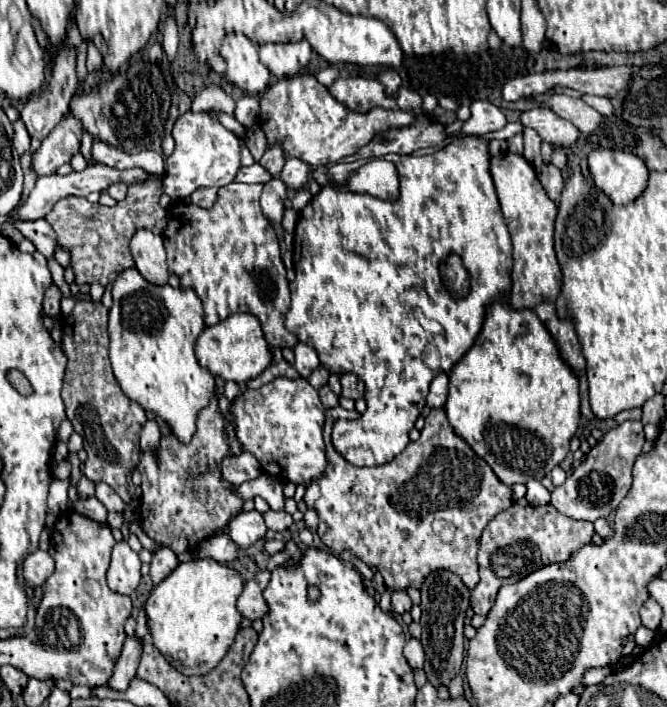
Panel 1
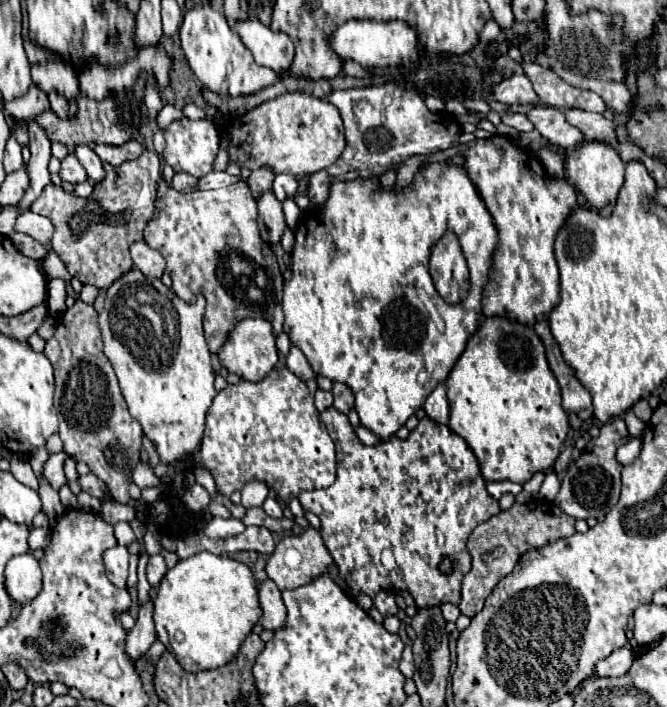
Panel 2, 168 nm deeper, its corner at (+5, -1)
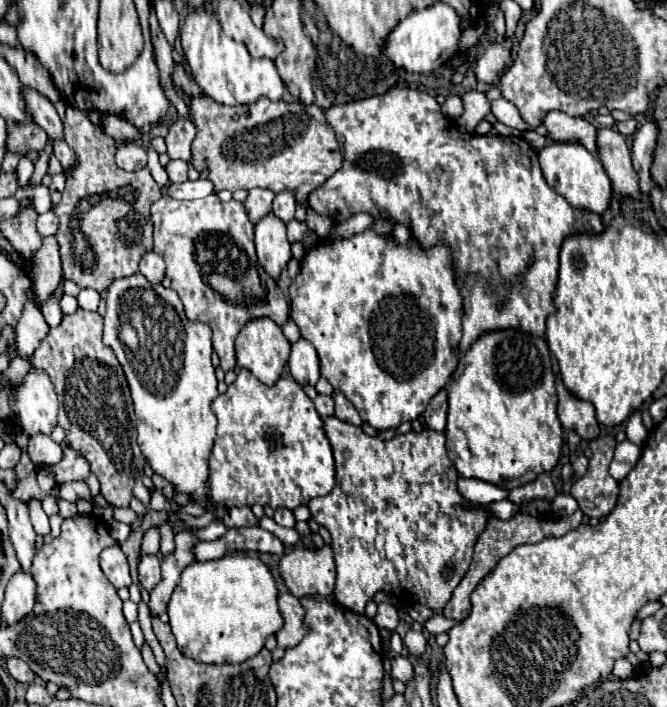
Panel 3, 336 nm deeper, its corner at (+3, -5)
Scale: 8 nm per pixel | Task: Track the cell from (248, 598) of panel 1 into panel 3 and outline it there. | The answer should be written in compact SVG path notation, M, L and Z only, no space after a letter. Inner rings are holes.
M290 592L280 594L280 612L284 616L284 628L276 634L280 648L294 648L300 644L300 640L308 634L308 628L304 624L304 608L300 604L300 598L292 596Z

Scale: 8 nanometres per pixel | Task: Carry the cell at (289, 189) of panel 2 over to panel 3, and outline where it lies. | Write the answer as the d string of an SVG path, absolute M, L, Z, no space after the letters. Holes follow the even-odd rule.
M280 192L274 198L274 206L272 206L272 214L276 218L280 218L284 224L288 224L294 218L294 210L296 210L296 200L290 192Z

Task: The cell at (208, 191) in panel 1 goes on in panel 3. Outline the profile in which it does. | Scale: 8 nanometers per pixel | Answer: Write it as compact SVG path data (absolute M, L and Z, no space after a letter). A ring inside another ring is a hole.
M170 160L166 164L166 172L172 182L186 182L188 180L188 162L186 160Z

